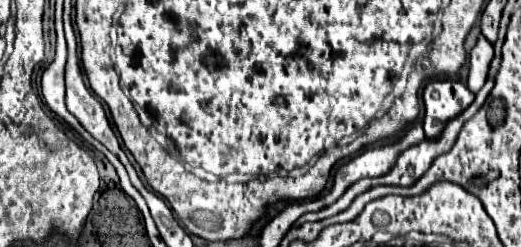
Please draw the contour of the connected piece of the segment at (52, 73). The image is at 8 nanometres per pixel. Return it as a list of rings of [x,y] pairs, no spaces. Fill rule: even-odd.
[[[56,26],[56,54],[54,54],[54,60],[42,72],[42,96],[44,96],[48,108],[54,114],[58,114],[60,118],[64,118],[76,132],[82,134],[84,140],[88,140],[96,148],[104,150],[104,146],[98,140],[94,140],[92,134],[86,132],[82,128],[82,124],[66,110],[66,104],[64,104],[64,66],[66,66],[66,40],[64,40],[64,30],[62,30],[62,26]]]

